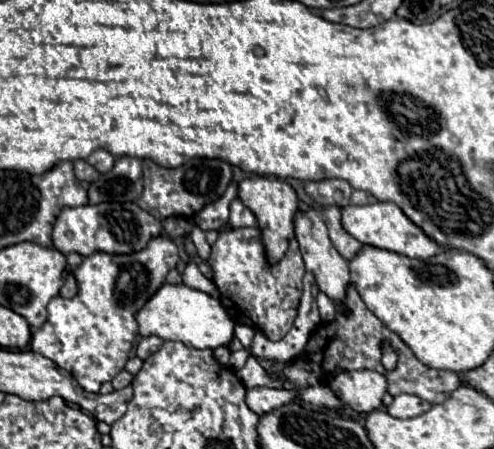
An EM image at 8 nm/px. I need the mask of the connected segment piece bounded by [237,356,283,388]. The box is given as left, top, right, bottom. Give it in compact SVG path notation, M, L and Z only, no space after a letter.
M249 356L245 366L241 370L237 370L237 376L243 380L243 384L247 388L255 388L255 386L267 386L267 388L283 388L283 380L281 378L273 378L267 370L263 370L259 366L258 359L255 356Z

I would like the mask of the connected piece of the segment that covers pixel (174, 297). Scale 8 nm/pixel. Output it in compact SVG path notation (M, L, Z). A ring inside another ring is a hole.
M163 284L135 314L139 322L141 336L159 336L163 340L179 340L193 348L211 348L227 346L233 338L235 322L229 318L219 300L207 296L205 292L193 290L185 284Z

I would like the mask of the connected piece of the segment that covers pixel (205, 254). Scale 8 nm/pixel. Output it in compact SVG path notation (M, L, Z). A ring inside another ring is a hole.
M195 226L189 236L195 244L198 256L203 260L207 260L211 253L211 246L206 240L206 233L198 226Z

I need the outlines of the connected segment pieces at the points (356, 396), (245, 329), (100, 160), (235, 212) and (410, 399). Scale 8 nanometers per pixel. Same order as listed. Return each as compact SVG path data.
M355 370L341 372L329 382L329 388L337 394L337 398L353 408L355 412L369 414L381 408L381 398L387 392L385 376L373 370Z
M237 324L235 326L235 336L242 343L245 349L248 349L252 343L253 336L255 336L255 330L251 326L245 326L245 324Z
M95 150L95 152L87 158L87 162L89 162L91 166L95 166L95 168L103 174L103 172L107 172L107 170L113 168L115 158L113 158L113 154L109 154L107 150Z
M235 198L231 202L231 218L229 218L229 224L233 228L243 228L243 226L255 226L257 220L255 220L253 212L239 198Z
M399 394L393 398L393 404L387 406L387 412L395 418L413 418L417 414L423 414L429 410L431 404L413 396L413 394Z

